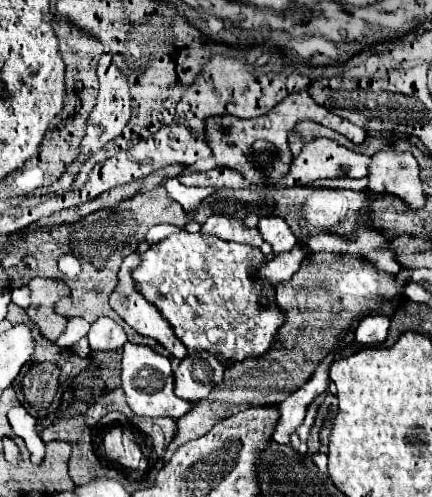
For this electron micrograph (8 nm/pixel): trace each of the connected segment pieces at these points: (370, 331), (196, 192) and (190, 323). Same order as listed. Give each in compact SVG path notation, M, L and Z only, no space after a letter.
M368 315L360 321L358 329L356 329L356 341L362 345L380 345L386 341L388 335L388 327L390 327L390 319L384 315Z
M184 187L184 191L174 193L174 199L186 209L188 215L194 215L198 205L212 193L216 193L216 189L212 187Z
M178 231L162 239L162 243L150 245L150 249L140 255L140 265L134 267L132 279L136 291L142 293L148 303L154 303L154 307L158 307L162 317L170 323L174 335L178 335L188 349L188 355L206 351L216 355L222 363L236 363L270 351L278 341L278 329L286 321L284 311L280 311L276 303L274 287L258 287L258 283L250 279L250 269L262 265L264 261L266 255L258 247L224 241L214 235Z

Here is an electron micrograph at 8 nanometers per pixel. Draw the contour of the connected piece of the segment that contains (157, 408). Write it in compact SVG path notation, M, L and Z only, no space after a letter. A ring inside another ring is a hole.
M124 345L122 357L122 389L126 393L126 403L138 417L172 417L178 419L190 411L190 403L174 395L172 363L168 357L156 353L146 345Z

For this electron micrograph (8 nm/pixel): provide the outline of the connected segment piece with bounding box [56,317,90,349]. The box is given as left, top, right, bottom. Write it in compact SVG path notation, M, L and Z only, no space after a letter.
M72 317L72 319L68 319L67 327L57 339L56 344L61 348L69 349L82 337L86 337L88 329L90 329L90 323L86 323L80 317Z

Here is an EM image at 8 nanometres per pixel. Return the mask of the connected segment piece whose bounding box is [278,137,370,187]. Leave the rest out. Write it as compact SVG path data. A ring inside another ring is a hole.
M314 139L312 143L304 145L302 151L298 155L294 155L292 163L290 163L290 171L286 173L286 181L280 181L278 185L282 187L302 187L306 183L312 183L316 179L332 179L332 177L366 177L368 175L368 165L370 165L370 157L346 149L342 145L338 145L332 139Z

